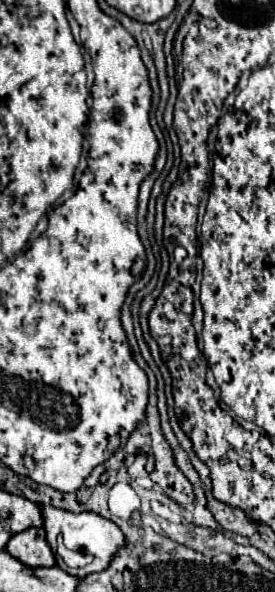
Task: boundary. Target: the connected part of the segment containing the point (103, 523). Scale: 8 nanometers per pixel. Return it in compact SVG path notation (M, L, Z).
M43 506L43 518L45 518L45 532L47 532L47 540L51 544L51 532L59 532L63 536L63 542L65 546L73 546L73 550L79 550L79 552L89 552L93 556L93 564L87 564L85 568L77 568L77 570L71 570L69 566L65 564L59 564L65 572L69 574L75 574L75 576L87 576L91 572L101 572L107 568L107 564L111 564L111 560L115 558L115 552L119 552L119 548L123 548L125 544L125 536L121 532L121 528L95 514L95 512L79 512L79 514L73 514L73 512L67 512L67 510L61 510L61 508L53 508L53 506Z

